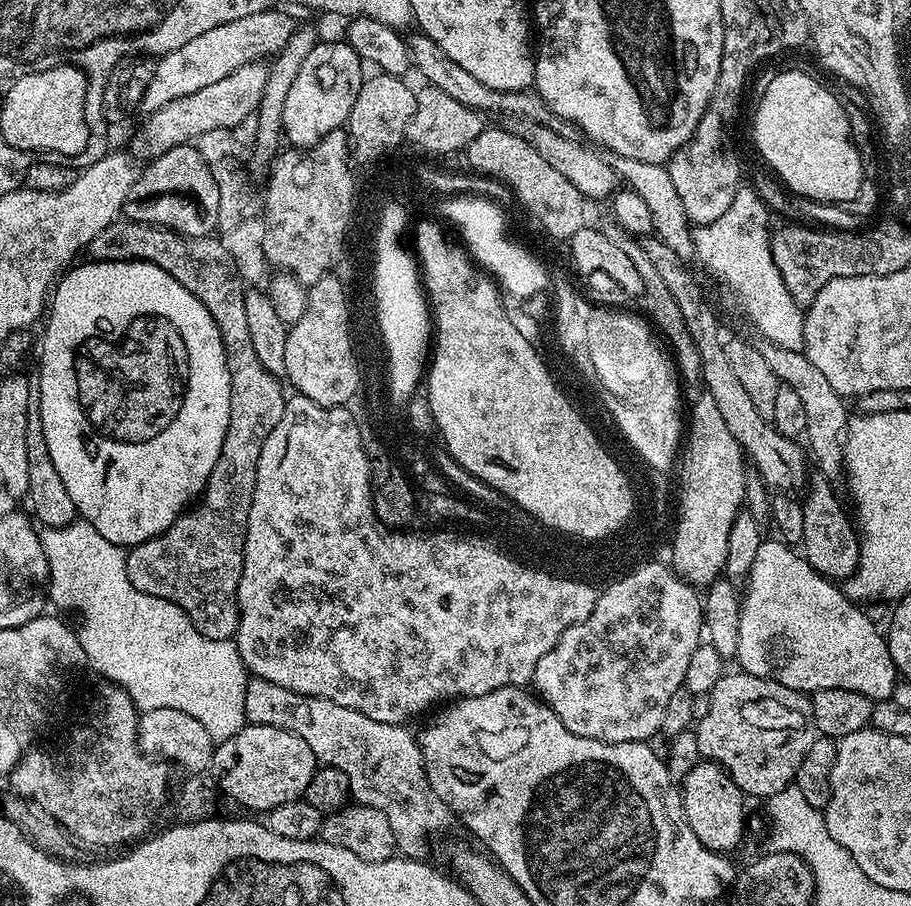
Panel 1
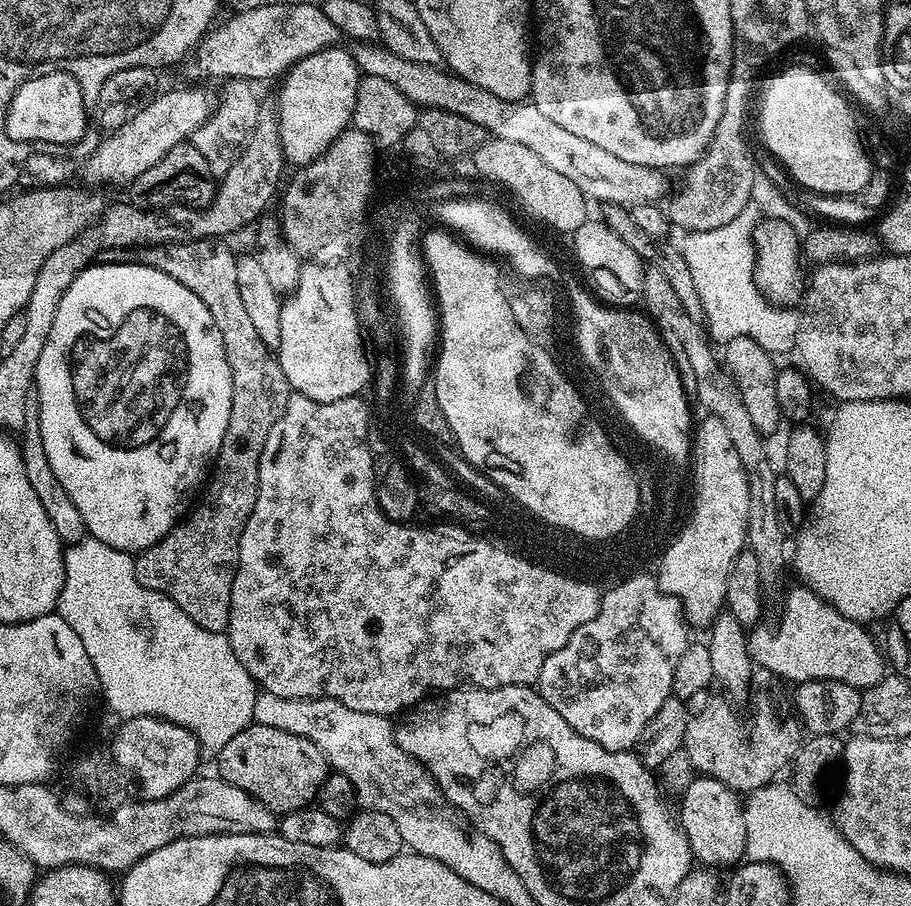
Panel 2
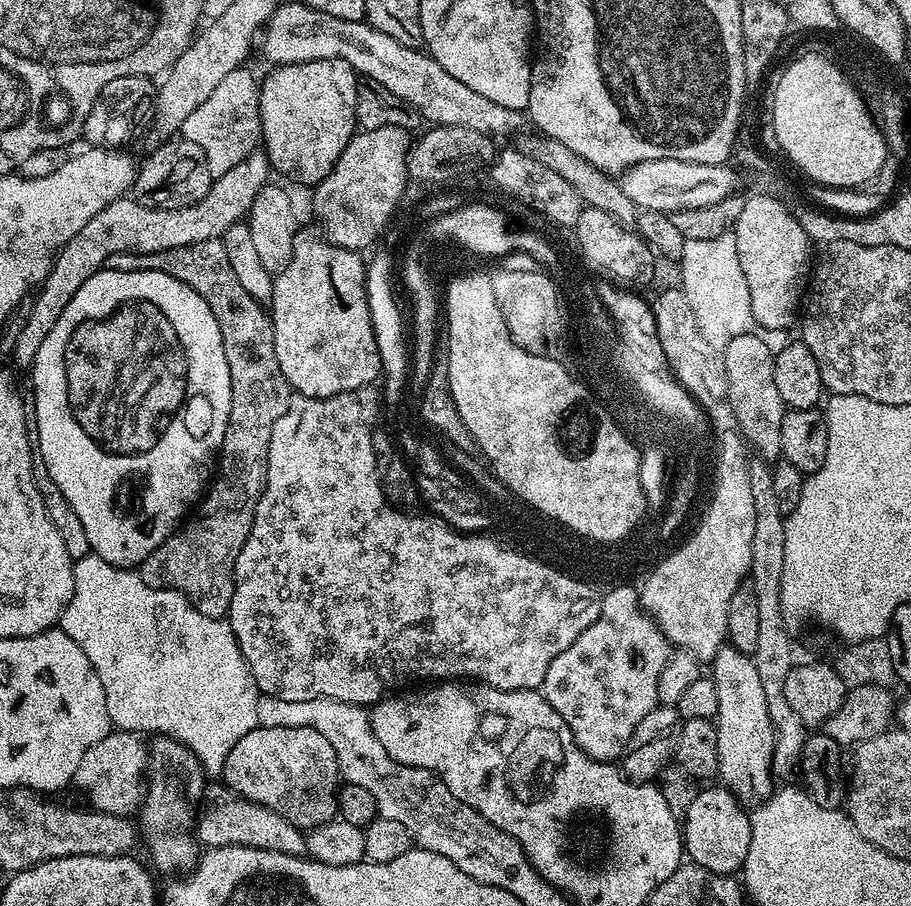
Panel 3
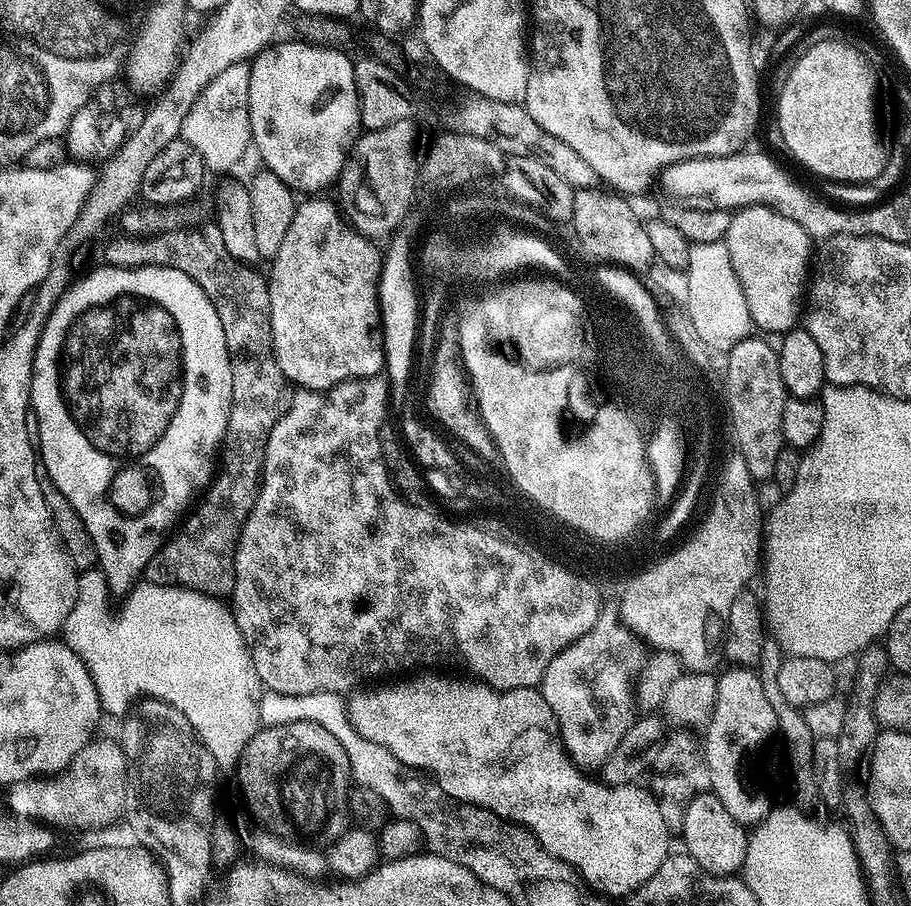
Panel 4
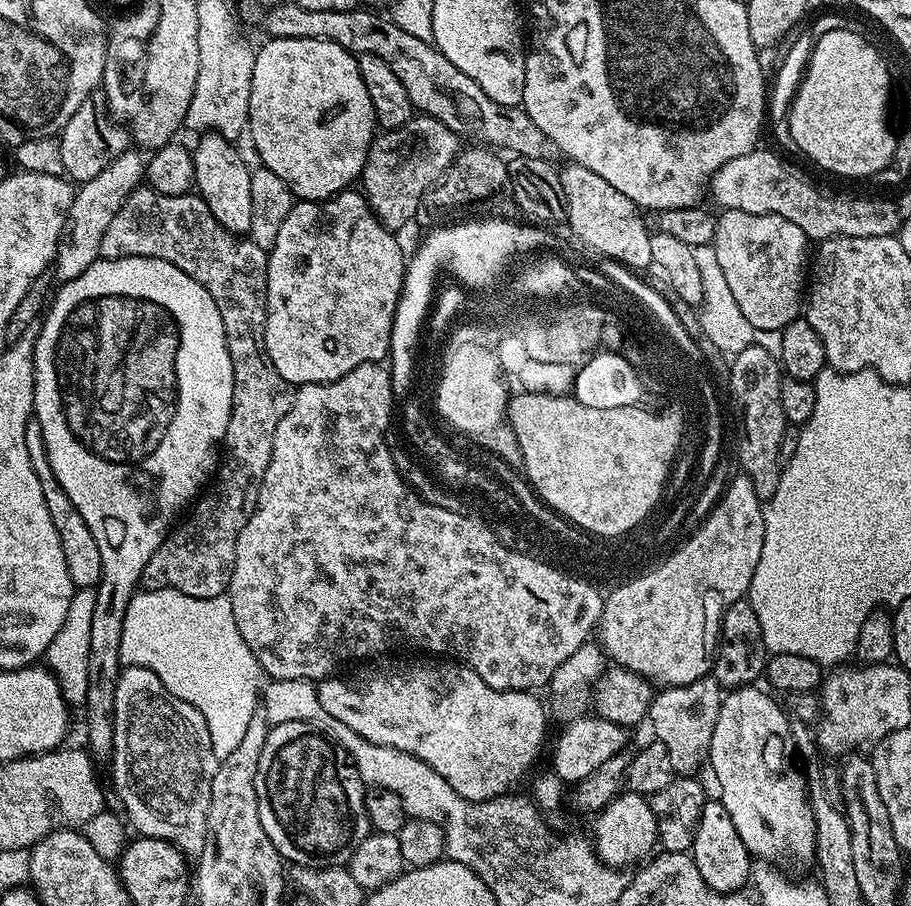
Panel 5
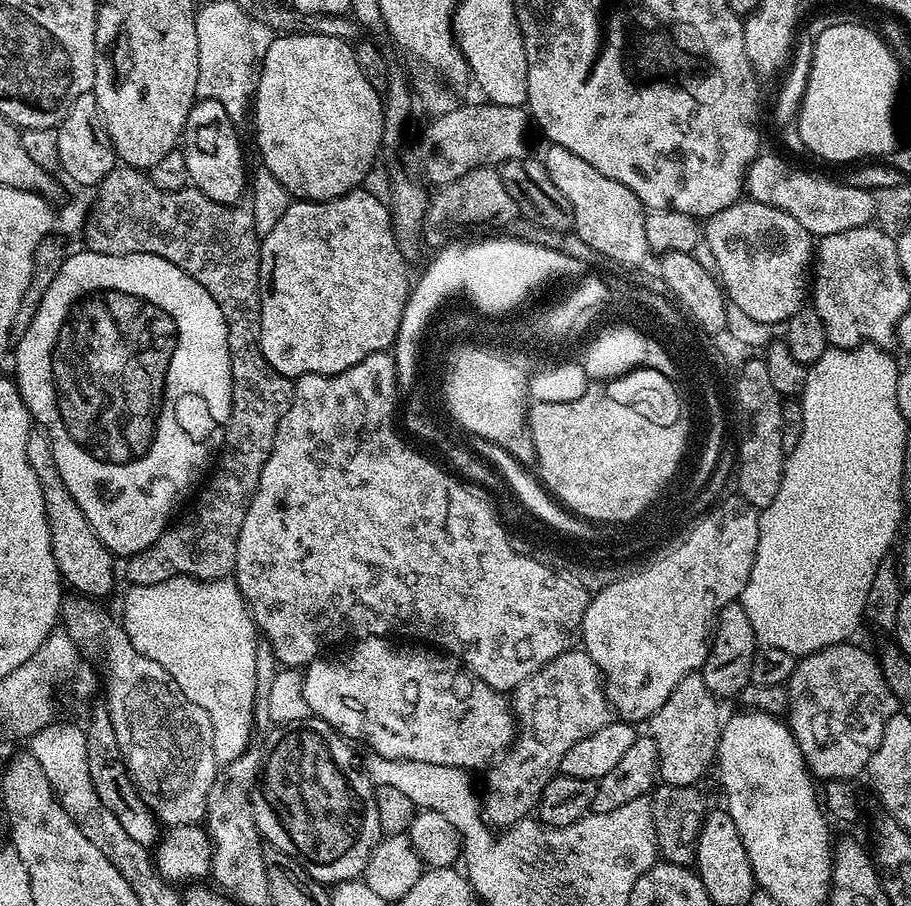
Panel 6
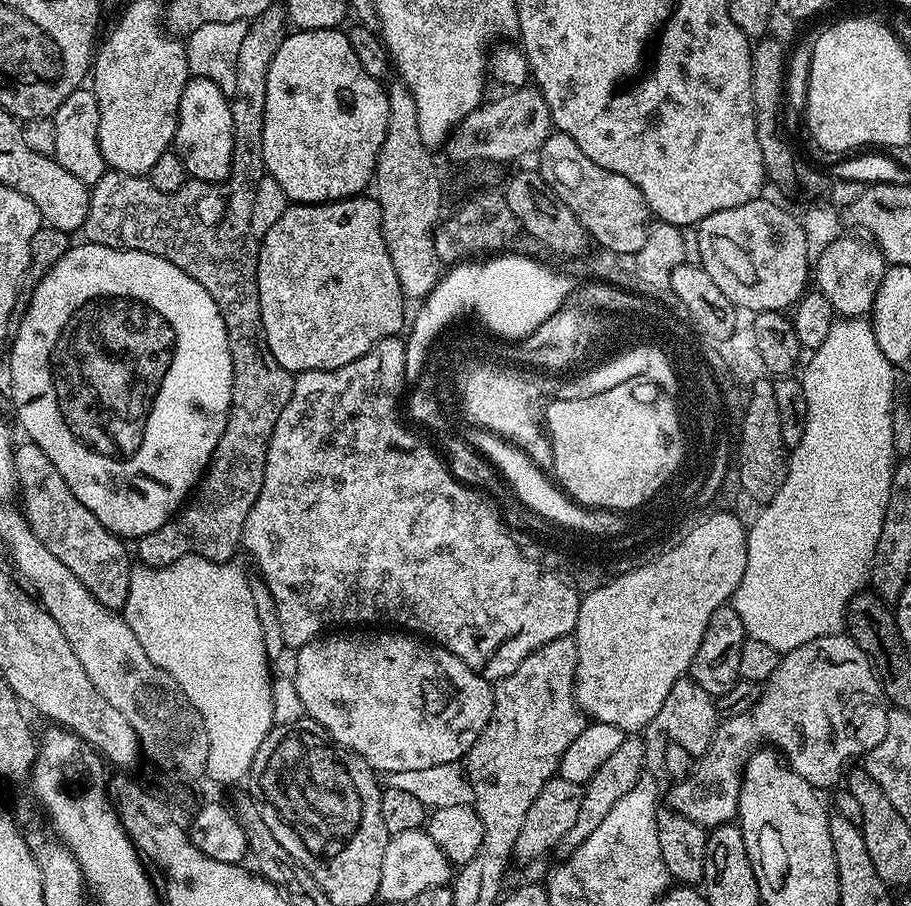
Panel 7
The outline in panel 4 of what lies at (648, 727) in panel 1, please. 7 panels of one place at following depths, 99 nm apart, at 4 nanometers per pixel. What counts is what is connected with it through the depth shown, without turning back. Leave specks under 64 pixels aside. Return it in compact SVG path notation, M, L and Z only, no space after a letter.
M608 610L601 611L598 622L594 622L594 626L590 626L590 630L586 630L586 634L582 634L582 638L578 638L566 650L562 650L550 662L550 666L546 666L546 674L542 678L542 682L538 685L538 691L544 695L546 702L550 706L550 710L554 710L556 721L560 727L560 737L564 743L564 749L568 751L568 757L573 764L581 770L592 770L588 768L603 769L606 758L610 758L610 754L614 754L614 750L618 750L618 742L622 742L622 738L626 734L626 730L630 730L634 719L634 677L643 670L644 661L646 659L646 645L631 632L631 630L622 623L619 611Z

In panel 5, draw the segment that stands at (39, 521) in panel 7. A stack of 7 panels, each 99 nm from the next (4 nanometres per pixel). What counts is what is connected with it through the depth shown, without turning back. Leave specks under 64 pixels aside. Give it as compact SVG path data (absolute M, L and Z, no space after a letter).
M35 418L26 422L26 454L30 454L30 466L34 466L38 482L42 482L46 510L50 510L50 522L54 522L54 530L58 530L58 538L62 542L62 554L66 554L66 570L70 570L73 585L77 589L95 589L102 579L102 554L98 554L98 542L94 542L90 526L82 522L82 514L78 514L74 502L66 498L66 490L62 490L58 478L54 478L54 470L46 454L46 442L42 438L42 426Z

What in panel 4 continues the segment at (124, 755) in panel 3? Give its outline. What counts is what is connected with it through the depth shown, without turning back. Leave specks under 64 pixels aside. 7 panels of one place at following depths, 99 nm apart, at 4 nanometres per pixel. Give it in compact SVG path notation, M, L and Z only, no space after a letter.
M115 739L89 740L78 754L74 754L72 761L61 772L49 775L47 778L33 778L22 780L19 784L11 785L8 800L12 803L11 811L23 814L53 830L59 828L77 828L84 832L87 828L108 828L116 819L125 815L128 806L128 759L124 750Z

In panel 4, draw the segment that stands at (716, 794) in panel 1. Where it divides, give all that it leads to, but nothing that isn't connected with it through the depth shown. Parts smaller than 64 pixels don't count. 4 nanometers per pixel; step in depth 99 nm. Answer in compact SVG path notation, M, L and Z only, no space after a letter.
M697 791L693 795L690 806L686 806L686 822L682 839L684 839L685 846L688 847L685 848L687 855L692 856L694 862L698 862L698 866L702 866L702 870L706 870L712 876L736 876L744 866L748 838L749 833L746 831L745 825L736 821L734 814L730 814L730 810L726 810L726 806L722 806L722 802L712 791Z

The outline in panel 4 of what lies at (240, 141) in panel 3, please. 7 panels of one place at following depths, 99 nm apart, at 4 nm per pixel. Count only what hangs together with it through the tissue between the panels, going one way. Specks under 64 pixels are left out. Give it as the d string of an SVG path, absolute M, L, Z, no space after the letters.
M247 63L229 66L222 70L216 78L198 94L196 101L190 106L190 114L186 114L186 122L182 122L180 139L190 142L198 154L202 154L205 169L216 172L228 172L247 152L252 144L252 127L250 126L250 67Z

